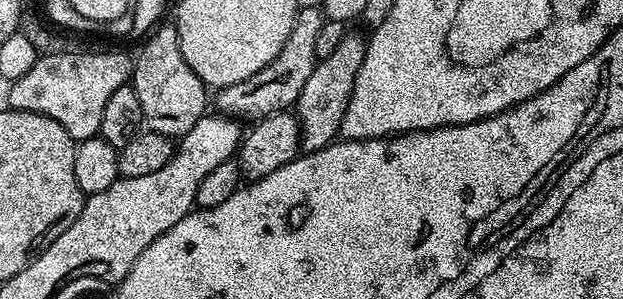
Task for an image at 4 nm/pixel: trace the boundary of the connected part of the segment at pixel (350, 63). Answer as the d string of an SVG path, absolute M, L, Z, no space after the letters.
M346 33L329 56L317 60L311 77L307 77L303 93L299 93L295 104L302 152L322 151L341 135L343 113L347 113L347 105L355 89L355 77L359 77L359 69L363 65L366 42L365 35Z

